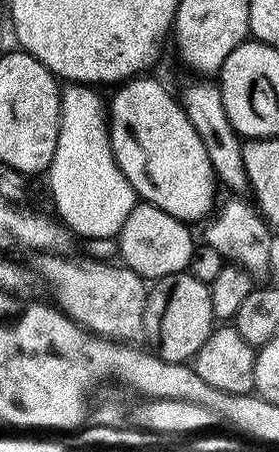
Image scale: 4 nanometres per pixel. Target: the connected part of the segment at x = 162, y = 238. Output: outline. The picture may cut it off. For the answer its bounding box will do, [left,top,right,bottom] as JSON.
[117,202,197,281]

